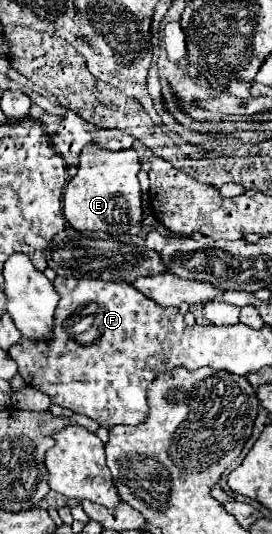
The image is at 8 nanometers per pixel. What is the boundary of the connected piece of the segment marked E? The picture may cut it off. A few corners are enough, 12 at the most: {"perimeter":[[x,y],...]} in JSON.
{"perimeter":[[85,145],[63,191],[77,231],[141,223],[139,157]]}

